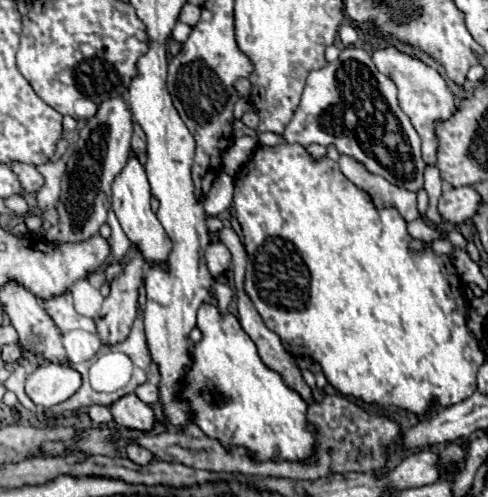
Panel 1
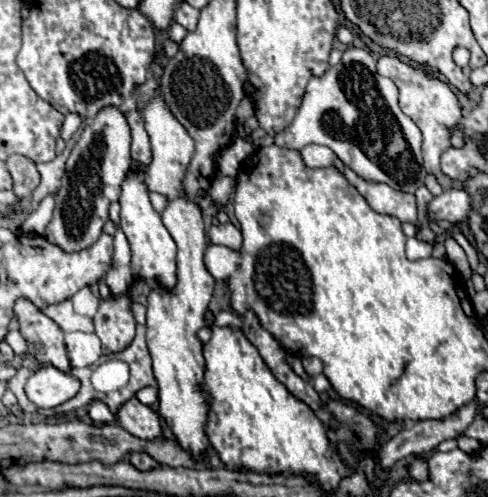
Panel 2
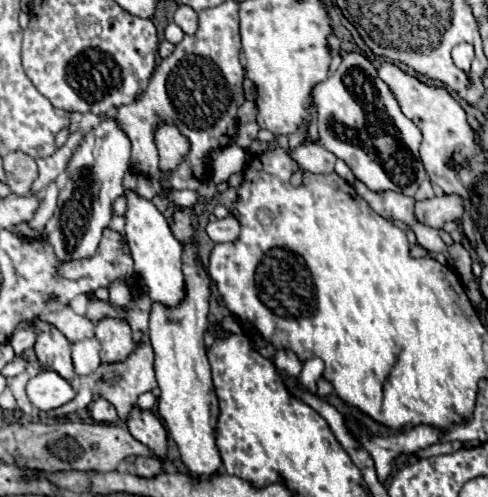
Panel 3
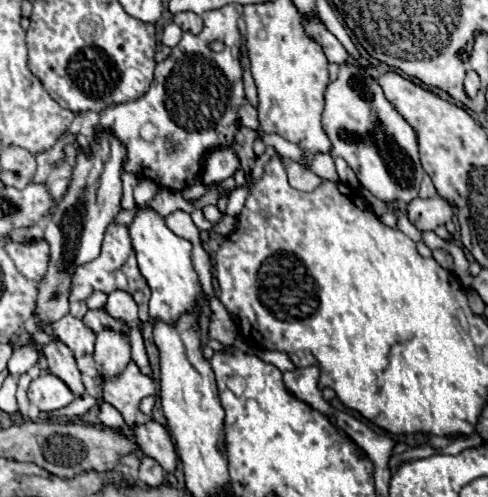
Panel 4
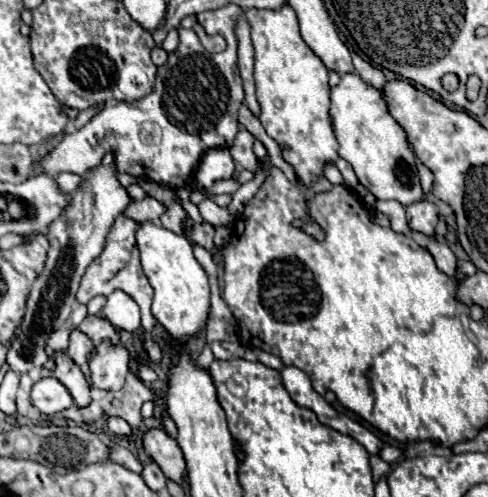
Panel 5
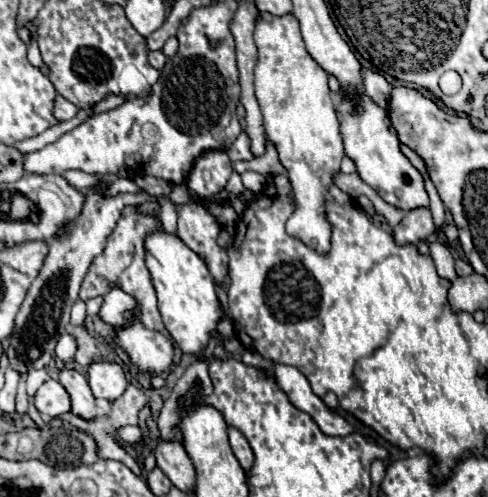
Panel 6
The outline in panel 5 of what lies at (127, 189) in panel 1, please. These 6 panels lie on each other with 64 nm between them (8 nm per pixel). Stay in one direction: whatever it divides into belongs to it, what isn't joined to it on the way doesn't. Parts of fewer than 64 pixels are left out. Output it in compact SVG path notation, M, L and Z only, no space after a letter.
M150 220L140 222L136 230L136 246L140 250L140 264L154 288L152 316L180 342L188 342L192 334L198 334L208 320L210 312L210 288L208 276L192 254L192 244L186 236L178 236Z

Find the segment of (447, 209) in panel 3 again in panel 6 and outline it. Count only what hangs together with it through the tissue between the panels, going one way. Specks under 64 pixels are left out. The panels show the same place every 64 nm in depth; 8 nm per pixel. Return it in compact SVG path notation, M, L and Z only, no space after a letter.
M414 208L406 212L404 220L392 230L392 234L398 244L414 244L426 240L430 234L434 234L434 230L436 226L430 208Z

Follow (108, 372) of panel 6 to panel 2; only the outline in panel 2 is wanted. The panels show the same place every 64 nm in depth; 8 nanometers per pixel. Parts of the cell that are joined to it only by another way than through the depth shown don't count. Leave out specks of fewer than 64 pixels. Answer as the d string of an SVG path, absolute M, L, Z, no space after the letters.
M130 292L106 298L94 316L94 326L106 354L124 350L132 342L136 328Z

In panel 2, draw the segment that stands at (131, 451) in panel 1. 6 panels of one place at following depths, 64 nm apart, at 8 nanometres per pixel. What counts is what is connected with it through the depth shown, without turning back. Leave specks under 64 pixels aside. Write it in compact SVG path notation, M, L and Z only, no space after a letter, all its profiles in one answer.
M130 452L130 462L136 464L136 468L152 468L152 464L158 464L150 454L146 452Z

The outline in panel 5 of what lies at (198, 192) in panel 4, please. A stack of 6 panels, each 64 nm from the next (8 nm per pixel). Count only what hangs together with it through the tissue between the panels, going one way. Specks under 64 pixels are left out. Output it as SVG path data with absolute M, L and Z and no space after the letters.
M230 178L224 181L217 181L210 189L206 192L209 195L220 195L220 194L233 194L241 184L234 178Z

